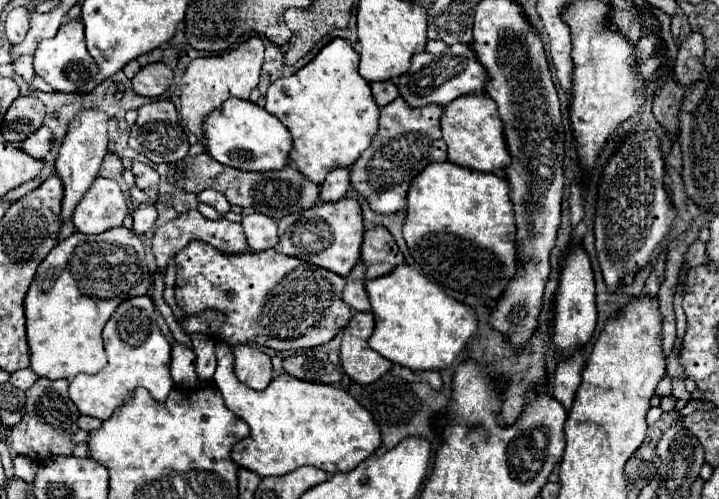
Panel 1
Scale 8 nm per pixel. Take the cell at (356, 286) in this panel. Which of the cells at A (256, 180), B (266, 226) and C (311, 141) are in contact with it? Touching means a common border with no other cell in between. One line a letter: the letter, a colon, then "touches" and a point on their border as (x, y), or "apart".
A: apart
B: apart
C: apart

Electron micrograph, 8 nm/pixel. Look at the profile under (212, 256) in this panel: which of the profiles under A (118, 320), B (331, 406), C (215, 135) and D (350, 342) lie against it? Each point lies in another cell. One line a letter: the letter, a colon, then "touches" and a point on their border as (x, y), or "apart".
A: apart
B: touches (225, 341)
C: apart
D: touches (348, 321)

